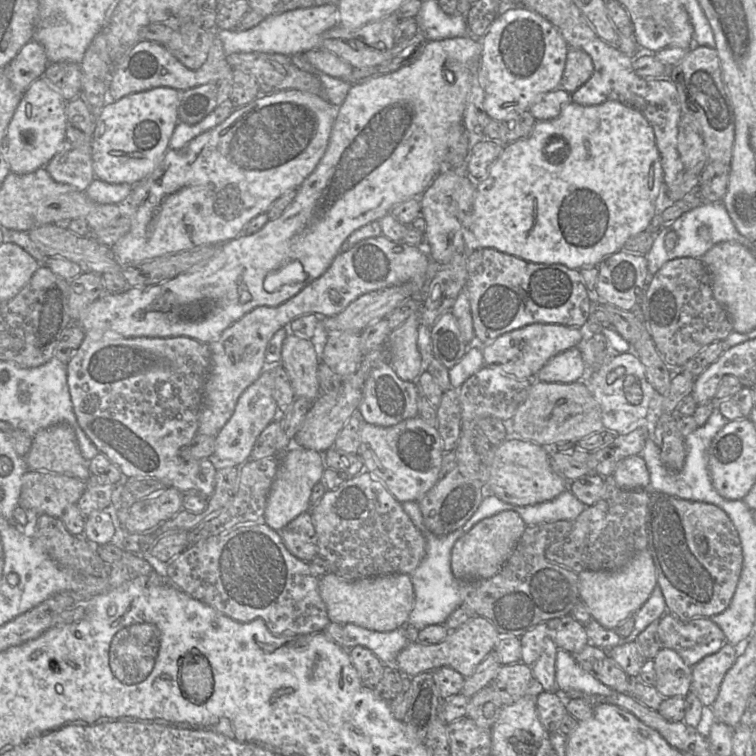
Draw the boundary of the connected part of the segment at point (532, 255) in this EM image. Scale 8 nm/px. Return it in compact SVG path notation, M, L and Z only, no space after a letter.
M613 100L591 106L569 101L558 117L536 121L527 137L505 145L499 157L489 168L487 175L475 181L477 184L473 221L467 230L467 235L474 247L493 248L529 262L562 264L570 269L578 270L583 267L597 267L603 259L618 252L630 237L650 229L653 216L667 202L661 158L653 128L640 111Z

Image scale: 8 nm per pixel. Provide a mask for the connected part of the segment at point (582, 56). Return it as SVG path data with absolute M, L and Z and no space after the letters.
M569 48L561 88L572 94L588 81L593 69L593 61L589 54L580 49Z

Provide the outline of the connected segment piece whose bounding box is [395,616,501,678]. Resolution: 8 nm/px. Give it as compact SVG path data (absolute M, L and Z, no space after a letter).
M475 616L457 629L450 631L447 637L437 644L426 645L419 641L408 643L398 653L395 666L408 677L447 666L459 672L464 678L468 678L473 675L484 658L494 650L500 638L496 628L488 619Z

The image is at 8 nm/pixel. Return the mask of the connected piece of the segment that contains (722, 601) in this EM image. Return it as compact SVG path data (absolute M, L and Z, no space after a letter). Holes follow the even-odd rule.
M650 491L647 535L667 612L682 621L690 621L709 618L727 609L738 585L743 553L738 531L725 511L710 503ZM696 537L707 540L706 553L699 551Z

